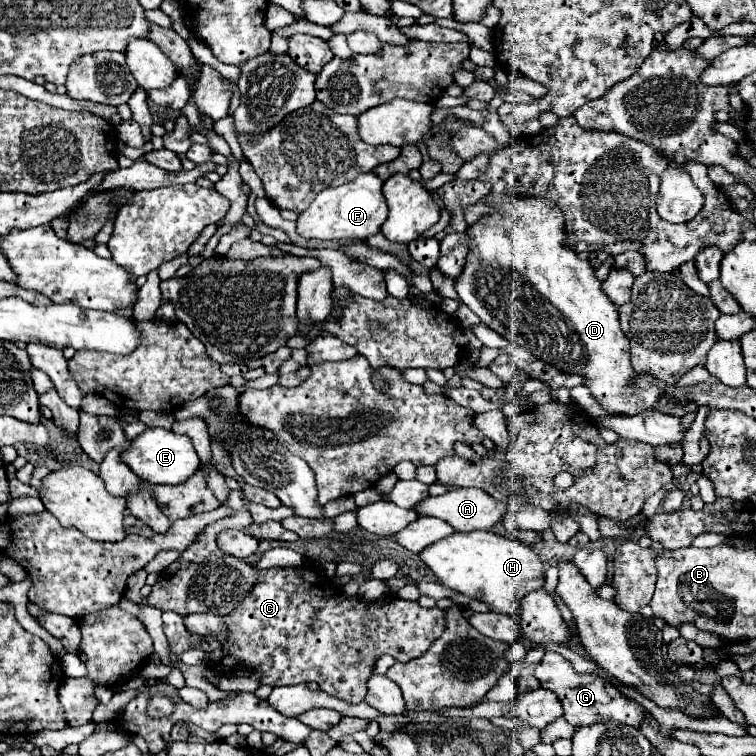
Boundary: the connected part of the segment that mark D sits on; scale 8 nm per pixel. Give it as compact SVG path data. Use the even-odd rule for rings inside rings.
M498 196L490 198L498 208L490 216L484 216L474 228L468 228L470 236L470 260L466 272L456 280L456 292L460 300L478 318L508 338L510 344L530 350L538 360L556 366L560 372L578 374L584 378L584 386L592 398L610 414L634 416L654 406L662 394L662 386L640 388L634 384L638 372L630 364L630 344L618 322L618 308L600 290L600 280L594 276L594 268L588 260L580 260L574 250L562 246L564 224L558 208L542 198L518 198Z

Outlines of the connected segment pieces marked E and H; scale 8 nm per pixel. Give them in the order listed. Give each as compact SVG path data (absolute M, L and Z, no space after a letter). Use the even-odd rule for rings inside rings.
M148 428L134 438L132 446L126 450L124 462L128 462L140 478L154 480L154 484L184 484L200 468L200 458L192 446L192 440L164 428Z
M486 530L470 532L470 534L454 532L446 540L440 540L438 544L424 548L420 552L420 558L446 588L460 592L464 596L470 596L474 600L480 600L480 602L488 604L492 612L500 612L500 614L508 614L508 616L518 616L522 612L522 598L530 592L540 590L544 586L544 580L546 580L542 560L528 544L524 544L516 538L508 538L508 536L486 532Z

